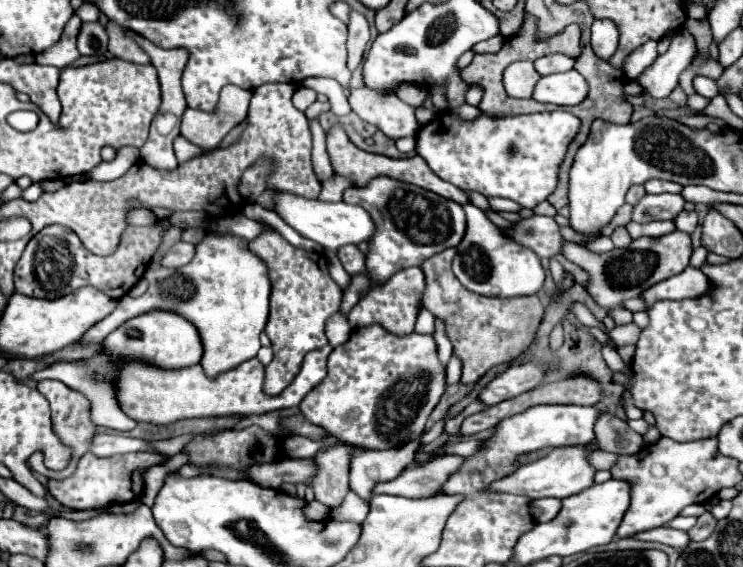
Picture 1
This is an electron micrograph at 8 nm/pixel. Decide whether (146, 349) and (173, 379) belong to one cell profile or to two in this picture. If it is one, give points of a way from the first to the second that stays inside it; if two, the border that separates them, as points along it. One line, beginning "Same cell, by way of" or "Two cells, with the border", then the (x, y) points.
Two cells, with the border (118, 400), (117, 383), (119, 369), (127, 361), (142, 361), (164, 370), (182, 370), (182, 368), (199, 365)

